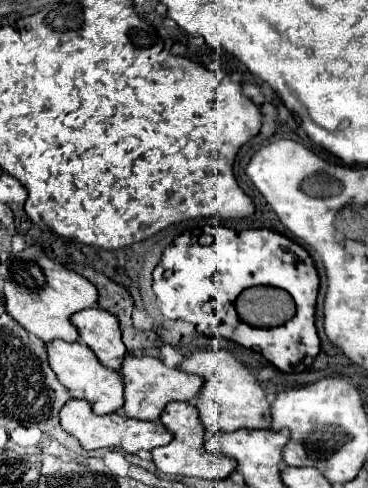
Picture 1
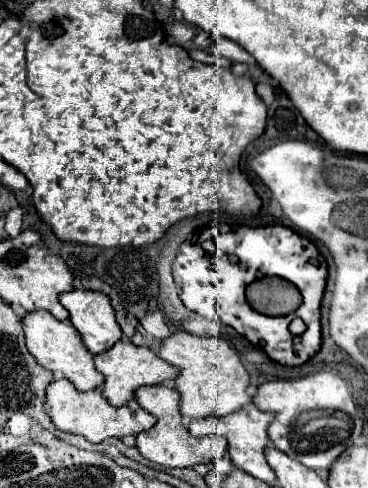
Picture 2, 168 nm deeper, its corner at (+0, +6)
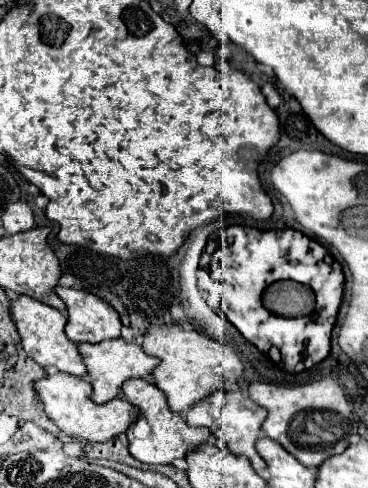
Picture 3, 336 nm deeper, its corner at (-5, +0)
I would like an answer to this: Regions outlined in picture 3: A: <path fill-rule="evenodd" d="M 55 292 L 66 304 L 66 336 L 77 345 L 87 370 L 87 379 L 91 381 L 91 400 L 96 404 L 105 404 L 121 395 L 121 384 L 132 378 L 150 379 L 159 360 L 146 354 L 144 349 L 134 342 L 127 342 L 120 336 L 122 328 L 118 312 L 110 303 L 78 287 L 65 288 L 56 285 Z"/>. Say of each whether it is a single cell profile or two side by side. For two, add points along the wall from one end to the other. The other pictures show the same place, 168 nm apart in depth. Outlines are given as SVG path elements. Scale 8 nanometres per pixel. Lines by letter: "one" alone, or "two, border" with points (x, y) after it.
A: two, border (119, 337), (107, 340), (102, 339), (96, 343), (78, 342), (76, 344)

